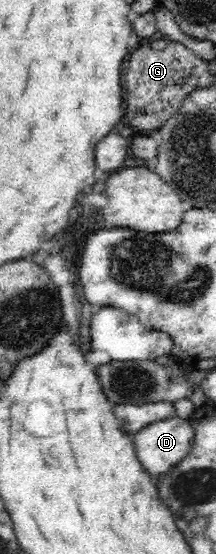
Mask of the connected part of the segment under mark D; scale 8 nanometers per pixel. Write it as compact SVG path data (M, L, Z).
M169 416L155 420L143 426L134 434L134 446L136 447L138 461L156 481L160 475L175 467L175 464L181 463L188 451L191 451L194 443L195 429L191 427L191 421L185 421L181 417Z

